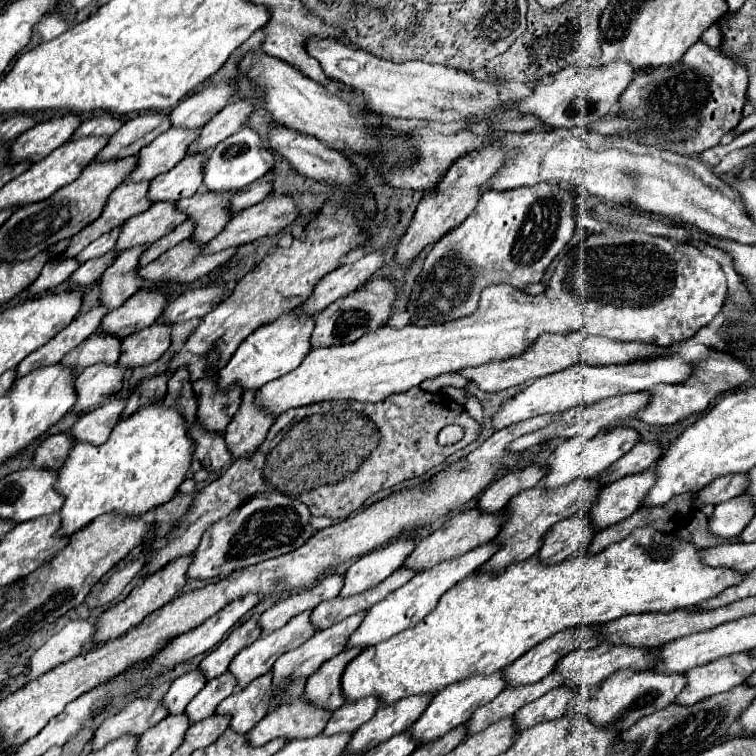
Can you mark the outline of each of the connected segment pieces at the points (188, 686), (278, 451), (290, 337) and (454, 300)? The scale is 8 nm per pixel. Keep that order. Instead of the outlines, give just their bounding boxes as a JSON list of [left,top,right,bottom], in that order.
[[161,669,205,715],[149,387,481,573],[219,305,317,389],[407,183,577,325]]

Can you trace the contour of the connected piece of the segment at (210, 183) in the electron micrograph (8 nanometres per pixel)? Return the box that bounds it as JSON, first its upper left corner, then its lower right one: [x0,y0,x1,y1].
[203,127,273,193]

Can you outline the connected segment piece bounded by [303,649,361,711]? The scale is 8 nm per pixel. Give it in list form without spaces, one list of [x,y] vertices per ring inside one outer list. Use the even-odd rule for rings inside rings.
[[[347,649],[341,651],[337,657],[331,657],[329,661],[325,661],[325,665],[321,665],[321,669],[317,669],[317,673],[307,677],[305,683],[305,691],[303,691],[303,701],[325,709],[325,711],[335,711],[341,703],[345,703],[343,695],[341,695],[341,673],[345,669],[345,665],[359,653],[361,649]]]

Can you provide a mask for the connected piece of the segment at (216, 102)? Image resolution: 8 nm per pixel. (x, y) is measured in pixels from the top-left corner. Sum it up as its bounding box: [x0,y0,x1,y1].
[169,83,233,129]

